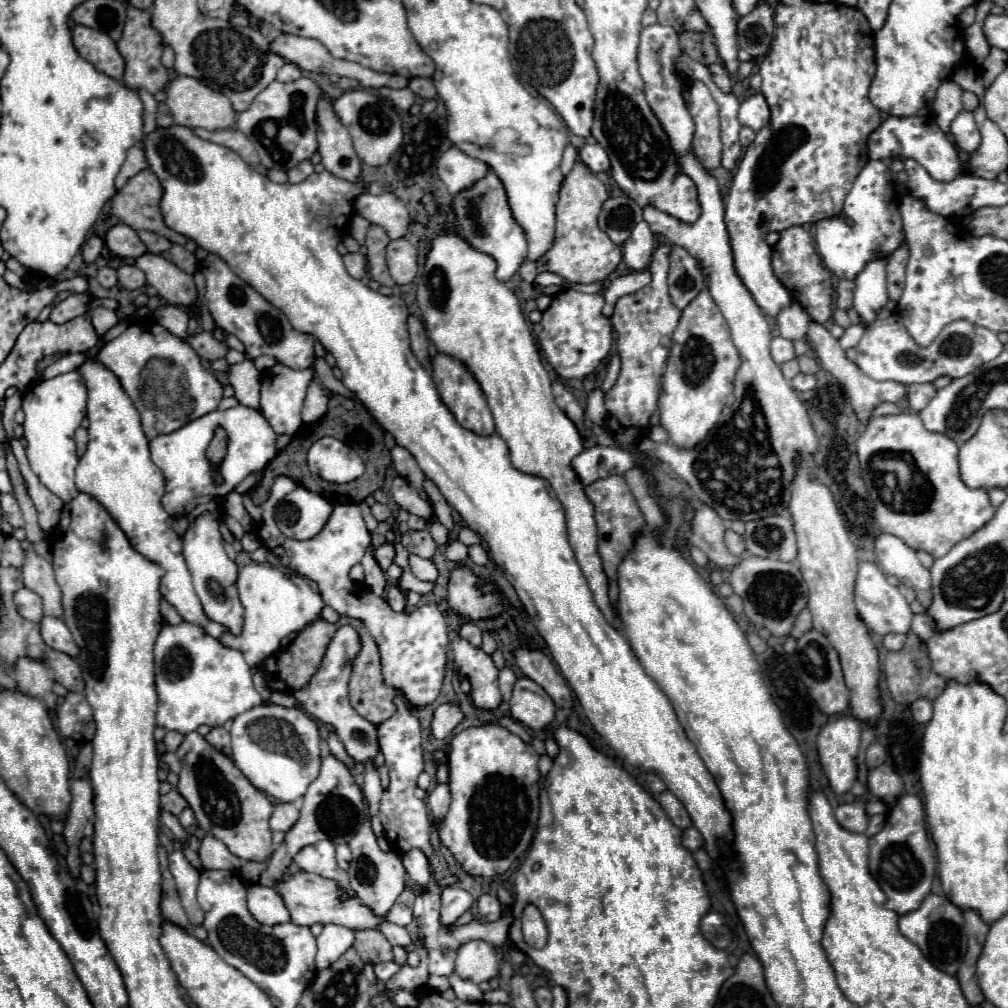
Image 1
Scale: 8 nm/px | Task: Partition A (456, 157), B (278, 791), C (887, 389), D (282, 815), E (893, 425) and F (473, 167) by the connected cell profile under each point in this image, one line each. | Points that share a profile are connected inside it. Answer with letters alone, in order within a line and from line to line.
A F
B
C
D
E

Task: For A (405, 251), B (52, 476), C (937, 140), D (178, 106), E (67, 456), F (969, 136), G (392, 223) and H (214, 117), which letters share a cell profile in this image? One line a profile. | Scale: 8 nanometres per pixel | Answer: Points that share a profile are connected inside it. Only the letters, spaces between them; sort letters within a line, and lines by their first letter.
A
B E
C
D H
F
G

